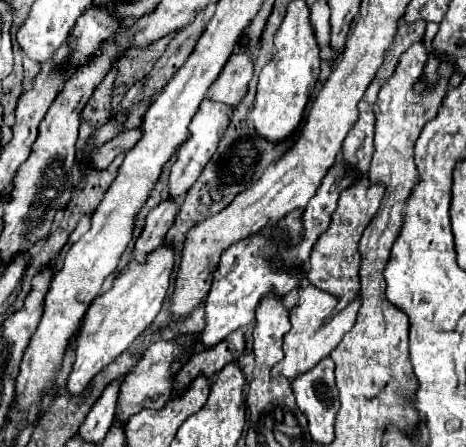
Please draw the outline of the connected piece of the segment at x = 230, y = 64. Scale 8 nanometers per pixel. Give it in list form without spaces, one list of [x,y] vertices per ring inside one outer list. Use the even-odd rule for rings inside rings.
[[[246,38],[238,46],[236,54],[230,56],[220,76],[216,78],[216,82],[208,88],[208,98],[230,104],[230,106],[238,106],[246,94],[252,72],[254,72],[252,48],[250,48],[250,40]]]

